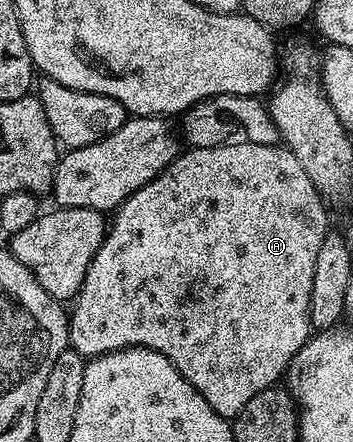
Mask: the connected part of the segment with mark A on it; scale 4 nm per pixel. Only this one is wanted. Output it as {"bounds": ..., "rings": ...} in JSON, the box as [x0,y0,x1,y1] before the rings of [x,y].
{"bounds":[69,144,330,418],"rings":[[[224,144],[214,148],[189,148],[182,151],[147,186],[135,190],[116,209],[108,225],[105,240],[99,246],[95,258],[81,283],[81,289],[72,301],[69,316],[69,342],[72,351],[92,358],[124,348],[150,348],[166,356],[179,370],[179,374],[215,410],[215,414],[232,418],[255,398],[264,388],[272,388],[284,377],[291,358],[309,341],[309,303],[311,302],[311,281],[315,279],[315,257],[323,243],[325,233],[330,231],[329,216],[325,213],[327,204],[307,178],[306,171],[299,166],[295,154],[285,146],[277,144]]]}

